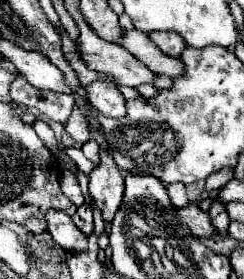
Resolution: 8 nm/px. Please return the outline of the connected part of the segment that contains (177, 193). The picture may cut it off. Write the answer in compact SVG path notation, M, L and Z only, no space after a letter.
M171 183L171 185L167 185L167 191L169 191L169 197L171 197L175 207L181 209L183 205L189 205L189 199L187 199L187 193L185 193L185 185Z

